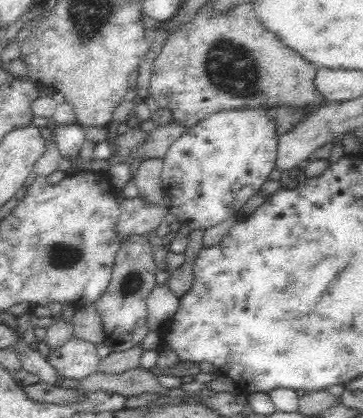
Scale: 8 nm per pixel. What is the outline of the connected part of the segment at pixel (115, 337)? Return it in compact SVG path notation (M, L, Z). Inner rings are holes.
M133 234L124 238L113 265L109 286L103 292L102 299L96 301L96 310L103 321L103 340L111 352L137 346L148 333L146 299L156 286L157 273L152 251L148 235Z

